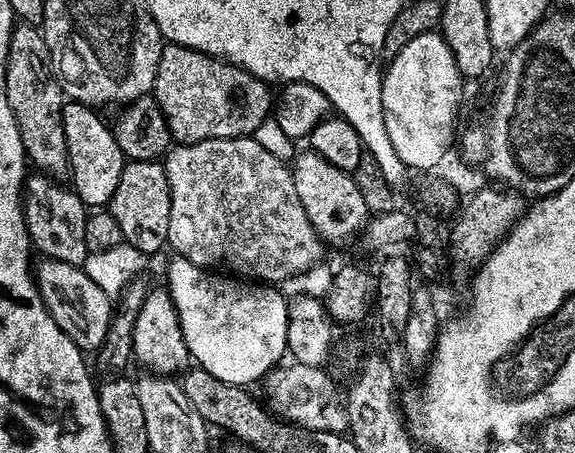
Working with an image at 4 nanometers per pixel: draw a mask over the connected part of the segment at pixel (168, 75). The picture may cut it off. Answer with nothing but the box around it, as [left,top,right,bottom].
[151,43,271,144]

